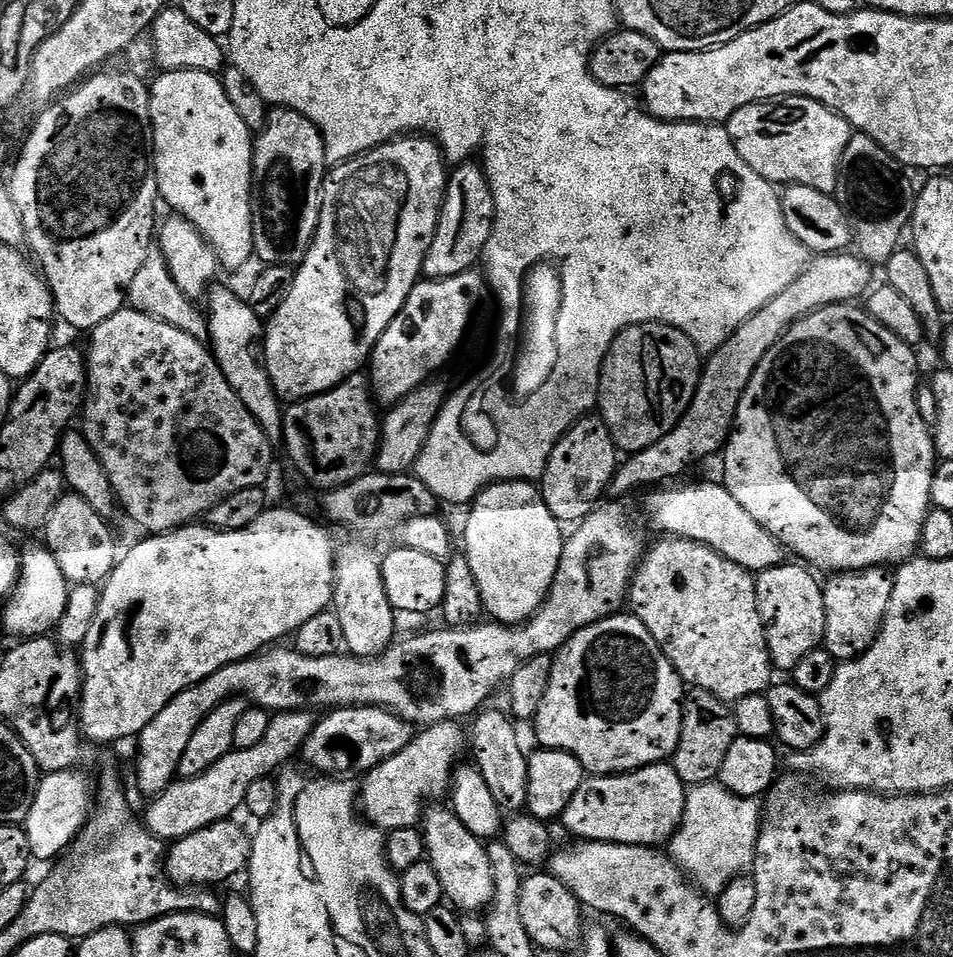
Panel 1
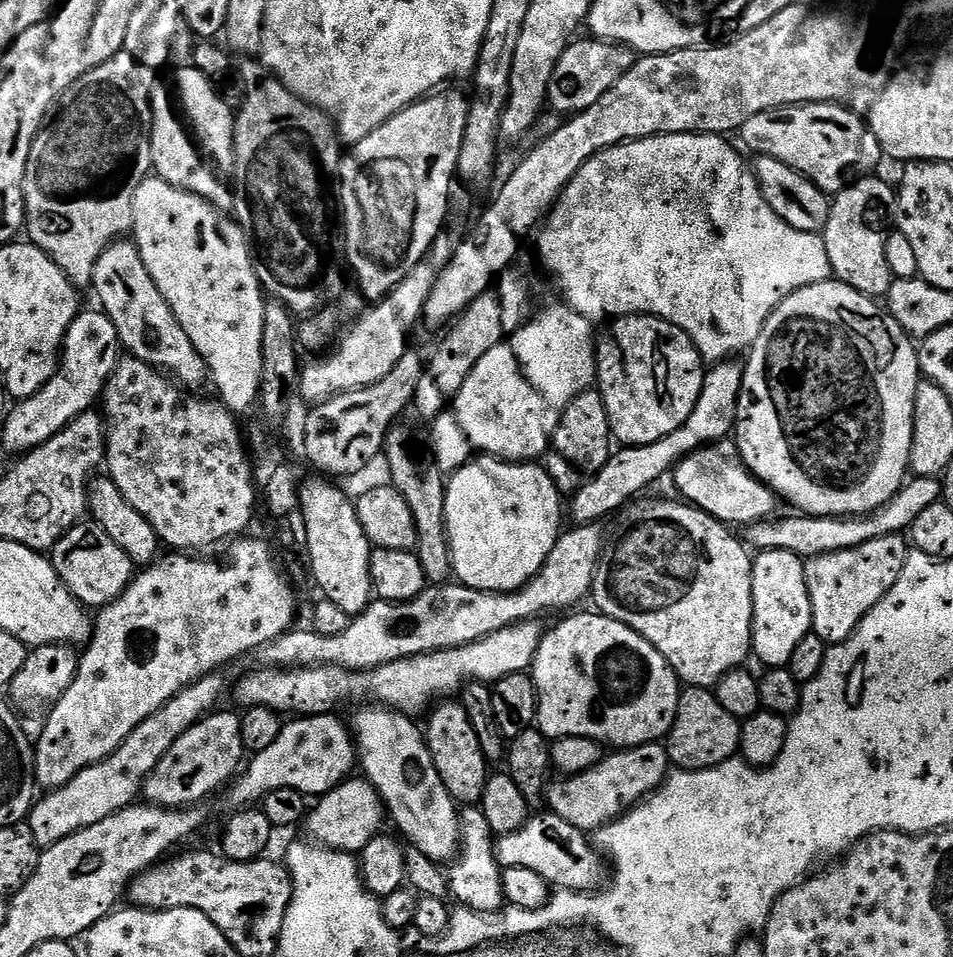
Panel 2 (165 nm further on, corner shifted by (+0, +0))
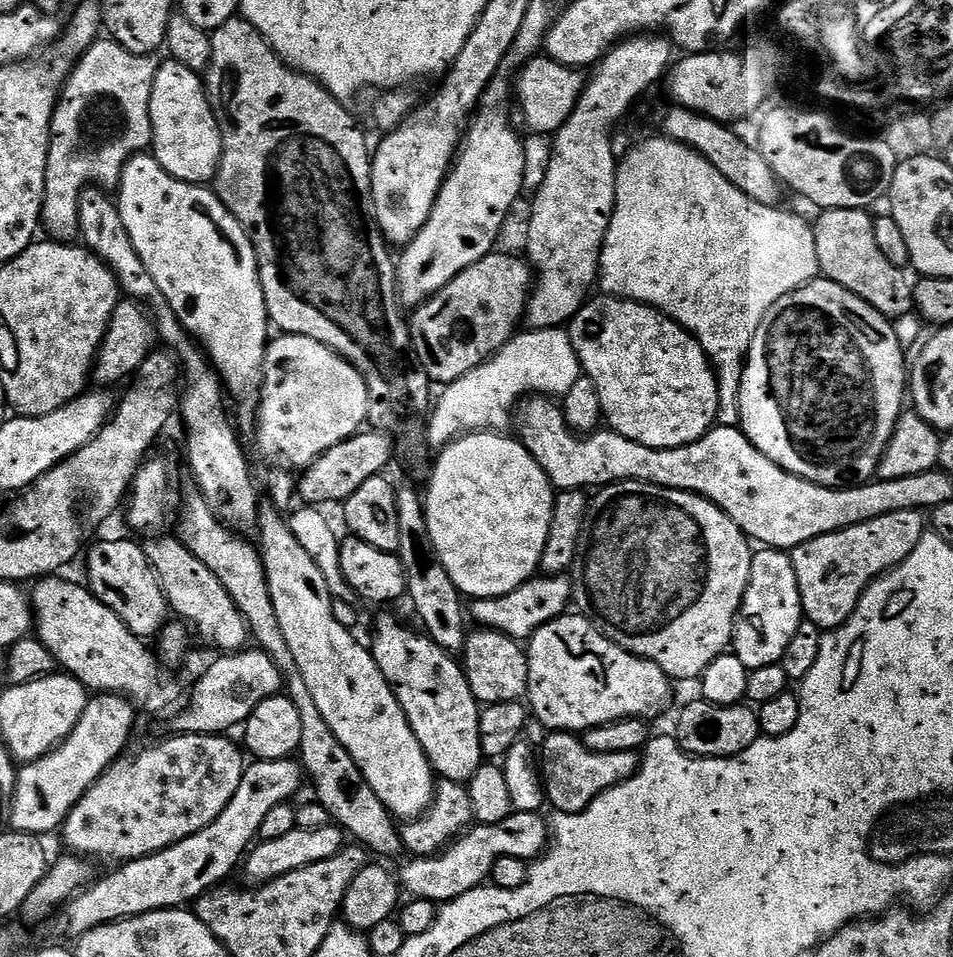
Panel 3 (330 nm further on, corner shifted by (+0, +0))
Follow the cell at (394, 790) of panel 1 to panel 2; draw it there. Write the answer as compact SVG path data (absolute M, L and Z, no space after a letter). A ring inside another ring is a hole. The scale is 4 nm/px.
M366 778L356 779L345 780L315 801L306 820L306 825L312 831L311 839L315 843L323 844L325 848L332 848L336 852L358 854L366 846L366 842L370 842L370 838L377 836L385 827L386 809L380 793Z

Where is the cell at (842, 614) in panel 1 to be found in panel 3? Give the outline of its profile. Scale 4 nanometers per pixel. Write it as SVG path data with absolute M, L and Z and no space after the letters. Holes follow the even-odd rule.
M894 510L894 514L882 514L882 518L867 520L858 526L822 534L791 549L794 574L798 578L798 594L807 620L814 622L822 630L831 630L845 624L850 614L854 614L867 588L871 588L872 583L879 580L885 572L891 572L893 568L899 568L907 560L912 559L914 546L918 546L918 542L925 534L926 516L923 511Z

